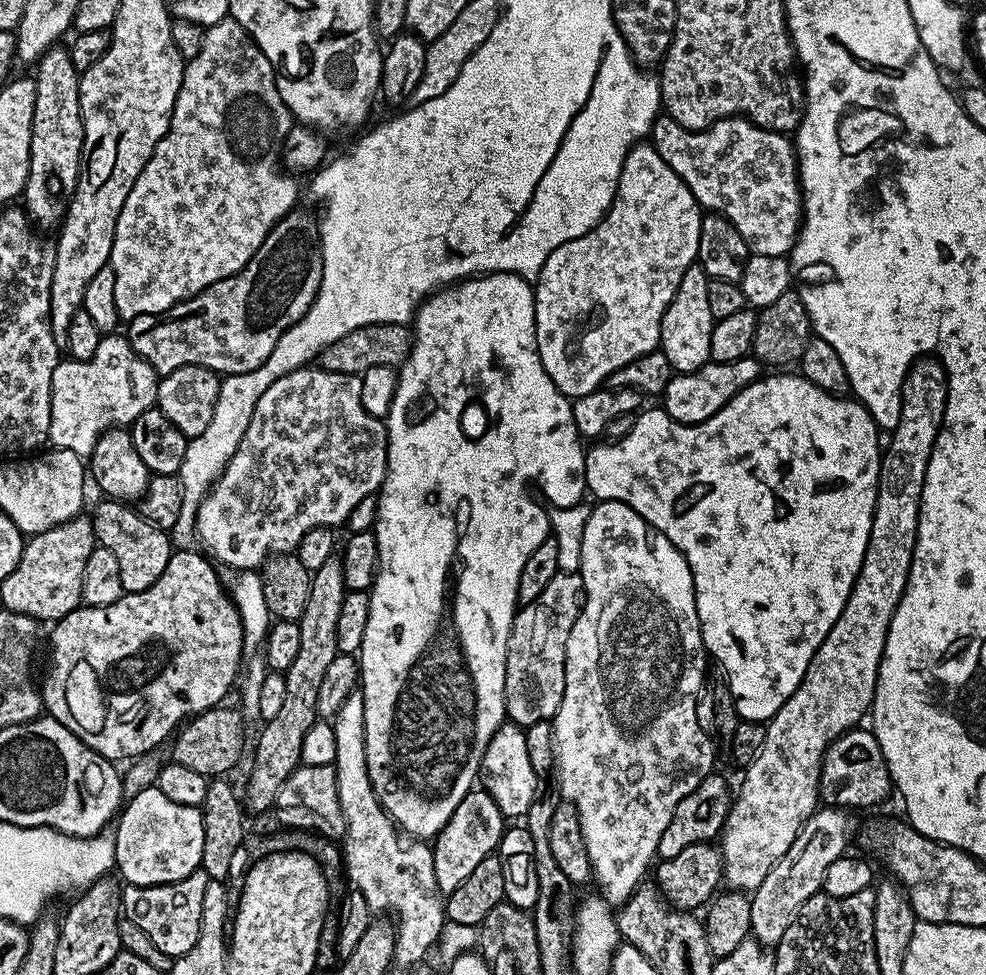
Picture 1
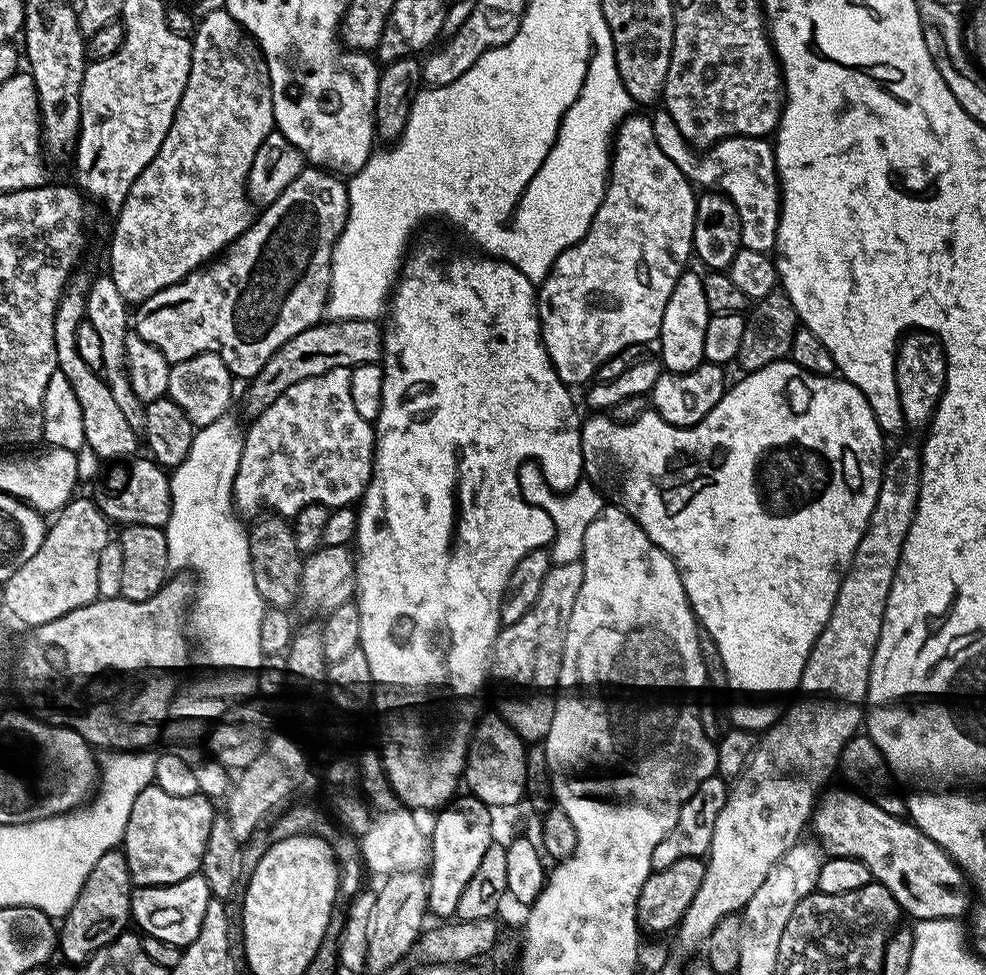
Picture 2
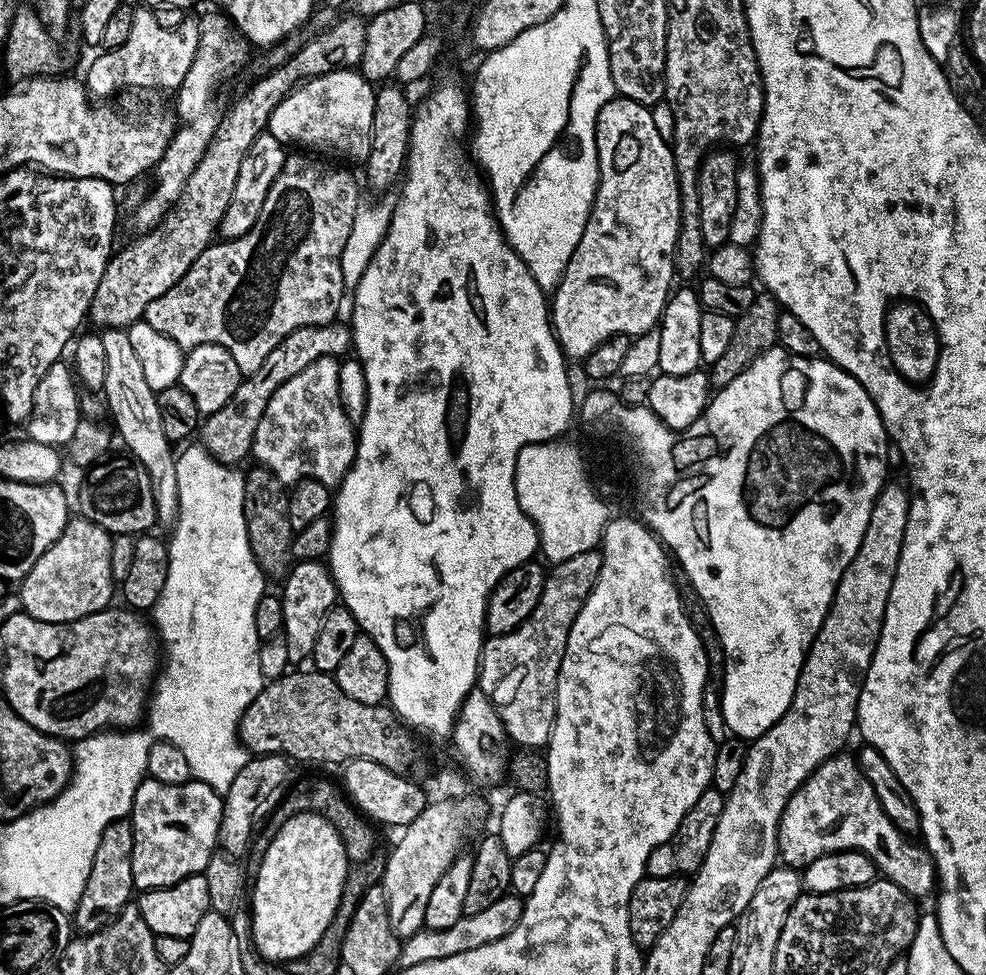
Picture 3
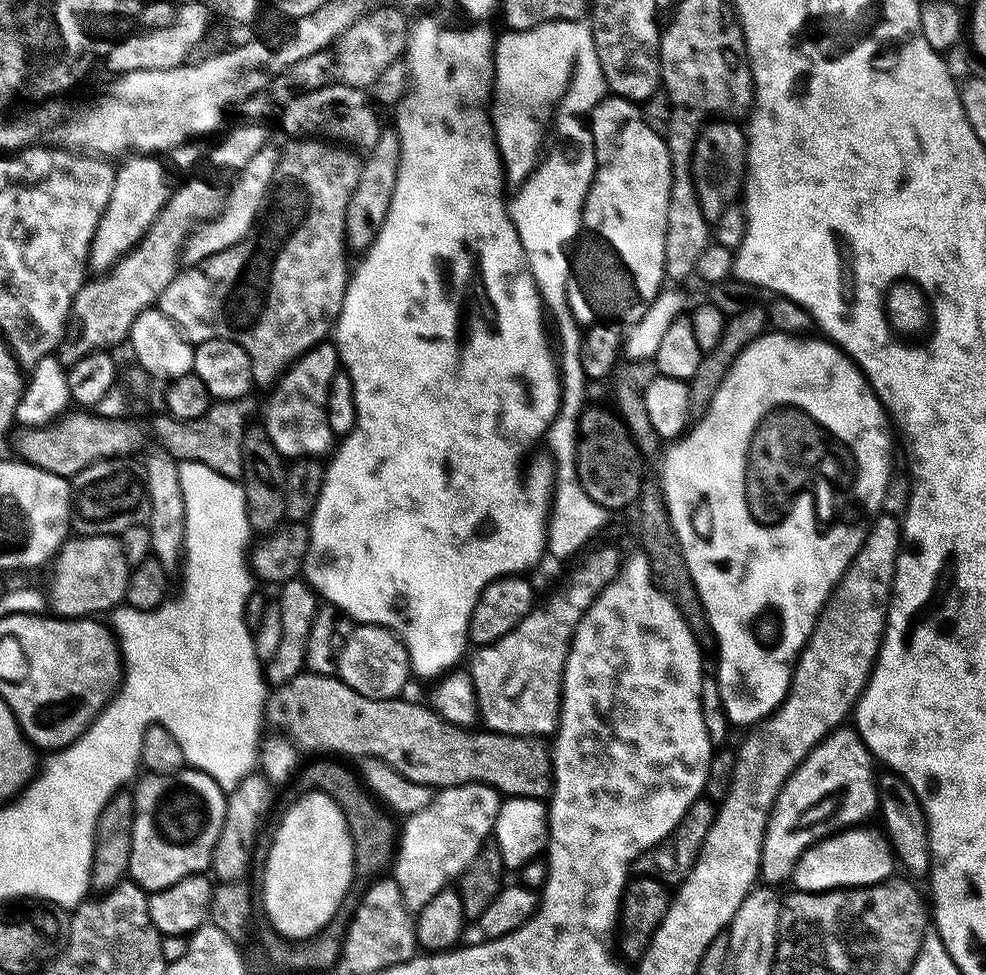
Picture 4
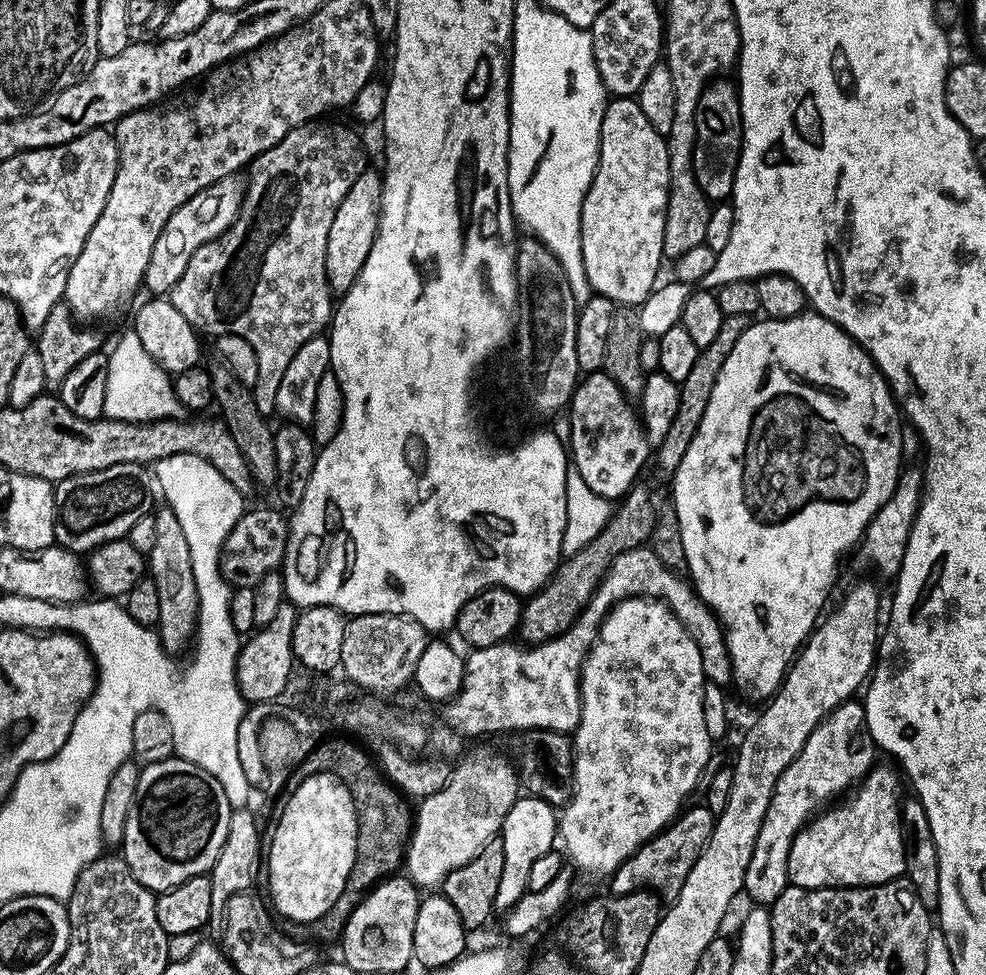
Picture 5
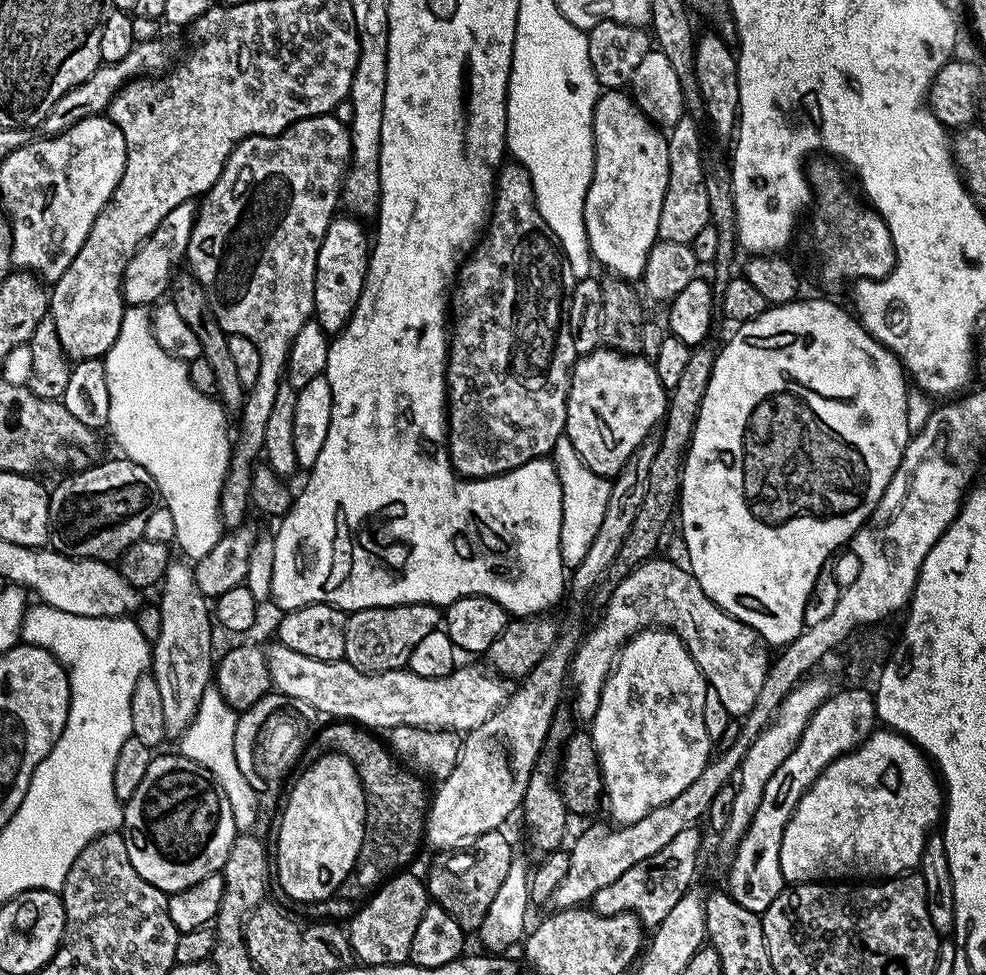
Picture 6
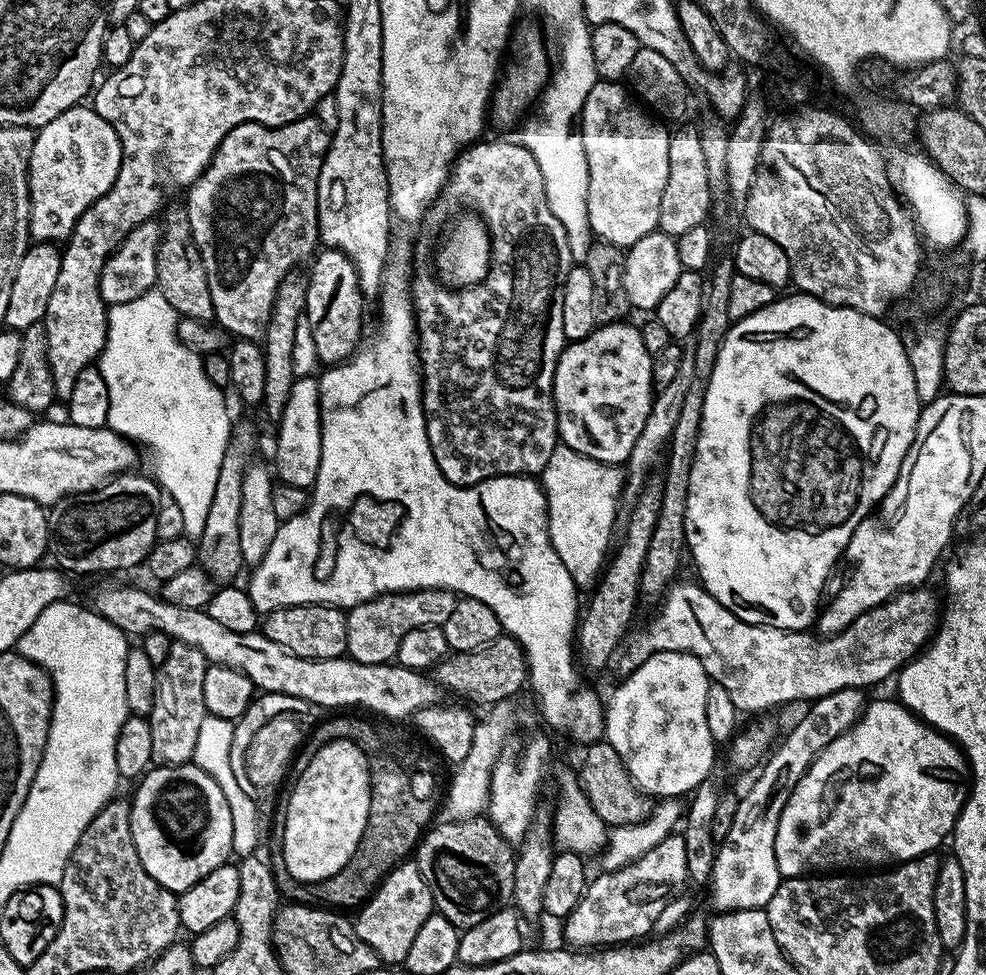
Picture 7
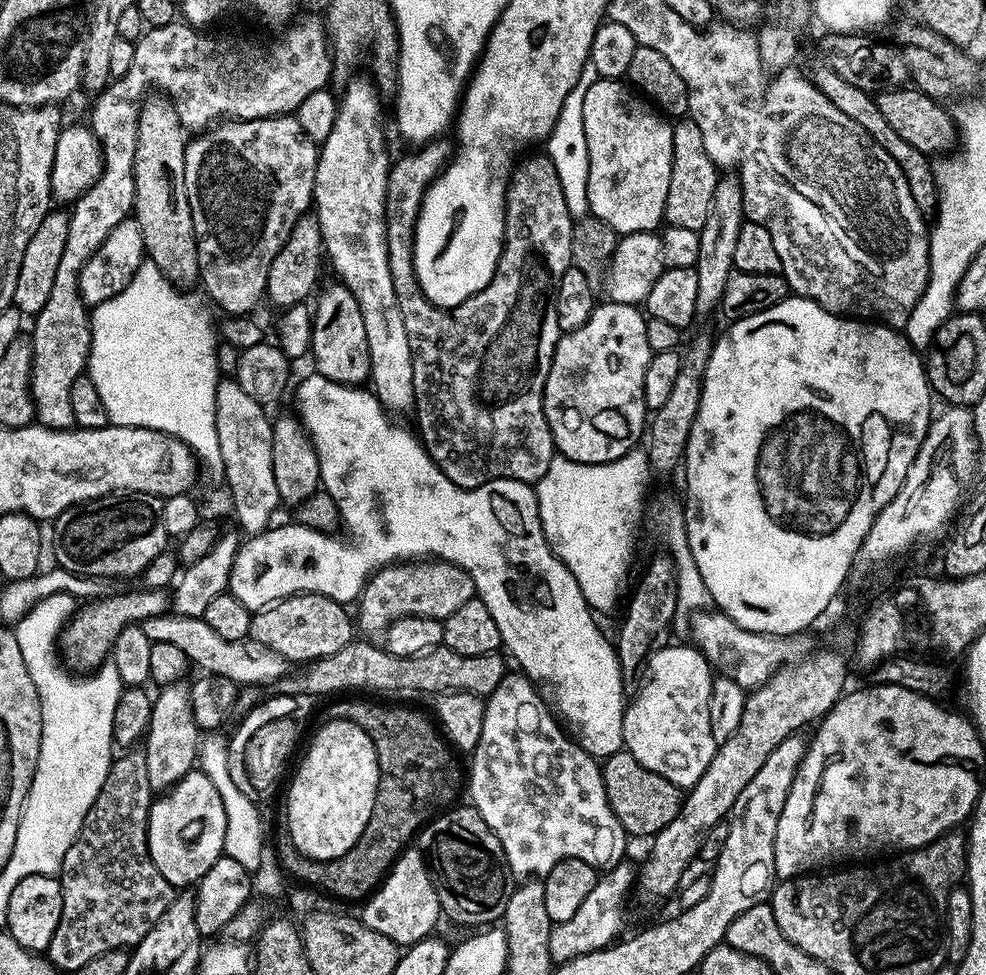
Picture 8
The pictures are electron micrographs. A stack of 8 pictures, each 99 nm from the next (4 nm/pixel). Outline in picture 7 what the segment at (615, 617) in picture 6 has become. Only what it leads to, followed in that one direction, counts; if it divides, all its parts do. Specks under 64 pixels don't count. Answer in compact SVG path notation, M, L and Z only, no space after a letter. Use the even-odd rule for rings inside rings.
M696 582L672 584L655 611L656 617L634 640L627 641L626 648L628 646L636 658L643 658L653 652L685 652L698 658L709 681L722 686L722 690L730 694L730 702L734 702L737 713L744 714L764 712L779 704L792 704L795 700L811 702L843 688L868 690L871 684L880 684L888 679L891 681L908 661L920 655L928 641L936 635L942 615L942 600L928 586L906 588L897 596L891 596L885 604L874 606L874 610L858 614L858 618L854 618L854 622L850 622L850 626L846 626L846 630L842 630L837 636L823 638L808 630L791 632L765 624L747 624L745 620L726 610L726 606L719 604Z

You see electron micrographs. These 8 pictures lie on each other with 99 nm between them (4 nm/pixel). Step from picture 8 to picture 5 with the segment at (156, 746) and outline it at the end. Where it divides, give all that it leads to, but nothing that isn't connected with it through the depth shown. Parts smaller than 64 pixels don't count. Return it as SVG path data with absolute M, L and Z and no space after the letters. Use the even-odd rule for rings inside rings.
M160 506L155 509L154 515L158 531L154 550L146 553L146 568L154 586L158 586L160 640L167 652L177 654L184 647L187 649L196 635L196 619L200 613L198 586L194 582L194 566L190 563L190 545L186 543L186 533L178 522L178 514L174 514L170 507Z

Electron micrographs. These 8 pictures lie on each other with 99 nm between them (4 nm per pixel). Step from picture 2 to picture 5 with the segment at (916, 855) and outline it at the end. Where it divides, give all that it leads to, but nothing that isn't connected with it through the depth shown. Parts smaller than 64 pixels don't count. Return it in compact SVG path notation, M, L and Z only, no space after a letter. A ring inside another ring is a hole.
M855 699L839 704L812 731L810 738L806 738L806 746L802 746L798 758L794 758L794 762L790 762L790 766L782 770L774 786L766 818L762 818L762 830L758 830L754 854L744 875L743 891L746 896L748 892L752 902L760 906L770 906L779 898L782 890L790 887L788 859L790 846L796 835L809 820L859 784L877 760L878 749L868 733L864 705Z

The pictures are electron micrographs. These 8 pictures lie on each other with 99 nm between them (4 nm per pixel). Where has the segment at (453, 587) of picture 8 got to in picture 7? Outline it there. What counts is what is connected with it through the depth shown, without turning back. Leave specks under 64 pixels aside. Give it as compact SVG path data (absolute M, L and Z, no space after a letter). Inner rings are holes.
M419 588L417 592L388 592L385 596L375 596L353 608L347 609L346 642L347 655L360 664L387 664L395 661L396 651L402 646L402 638L410 634L410 630L419 628L435 628L443 626L446 618L450 618L454 611L458 596L455 592L448 592L445 588Z

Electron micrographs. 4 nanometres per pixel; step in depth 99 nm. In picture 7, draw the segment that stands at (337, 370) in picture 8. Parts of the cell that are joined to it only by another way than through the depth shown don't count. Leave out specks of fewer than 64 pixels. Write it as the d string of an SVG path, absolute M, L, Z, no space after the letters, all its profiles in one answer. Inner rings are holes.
M336 248L317 251L311 264L312 269L306 272L308 289L303 319L308 321L314 334L314 350L318 350L319 363L324 366L341 364L349 360L362 344L360 335L364 332L366 301L358 286L358 274L354 262Z

